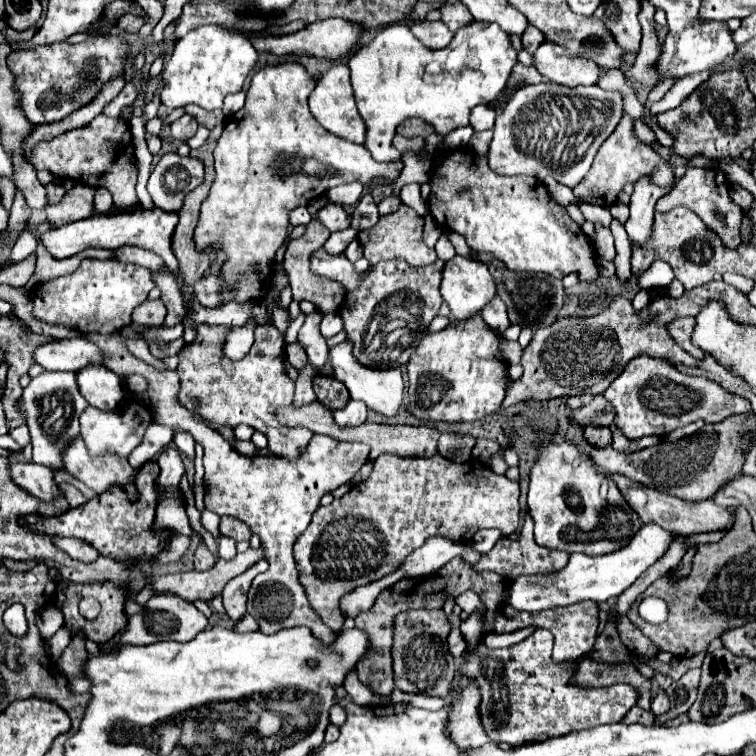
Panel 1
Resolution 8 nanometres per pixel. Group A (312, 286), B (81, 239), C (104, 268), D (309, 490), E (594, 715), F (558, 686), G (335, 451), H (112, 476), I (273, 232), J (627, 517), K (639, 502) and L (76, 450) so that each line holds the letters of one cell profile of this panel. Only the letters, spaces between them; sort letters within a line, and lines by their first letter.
A
B
C
D G
E F
H L
I
J
K

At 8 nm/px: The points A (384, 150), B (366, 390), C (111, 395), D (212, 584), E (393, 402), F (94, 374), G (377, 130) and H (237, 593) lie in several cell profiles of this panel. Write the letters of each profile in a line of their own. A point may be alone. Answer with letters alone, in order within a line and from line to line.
A G
B E
C F
D
H

